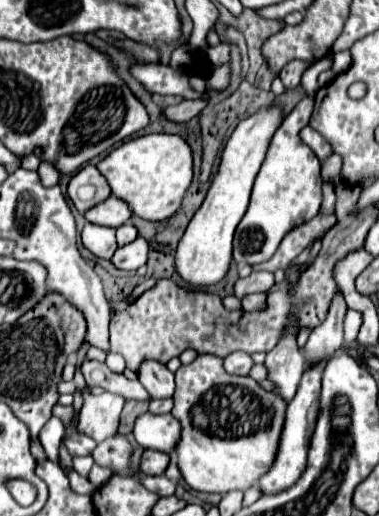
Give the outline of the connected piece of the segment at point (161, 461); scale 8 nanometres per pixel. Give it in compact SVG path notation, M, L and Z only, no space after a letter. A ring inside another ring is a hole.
M145 449L139 469L141 469L143 475L163 475L167 465L169 465L169 455L167 453Z

